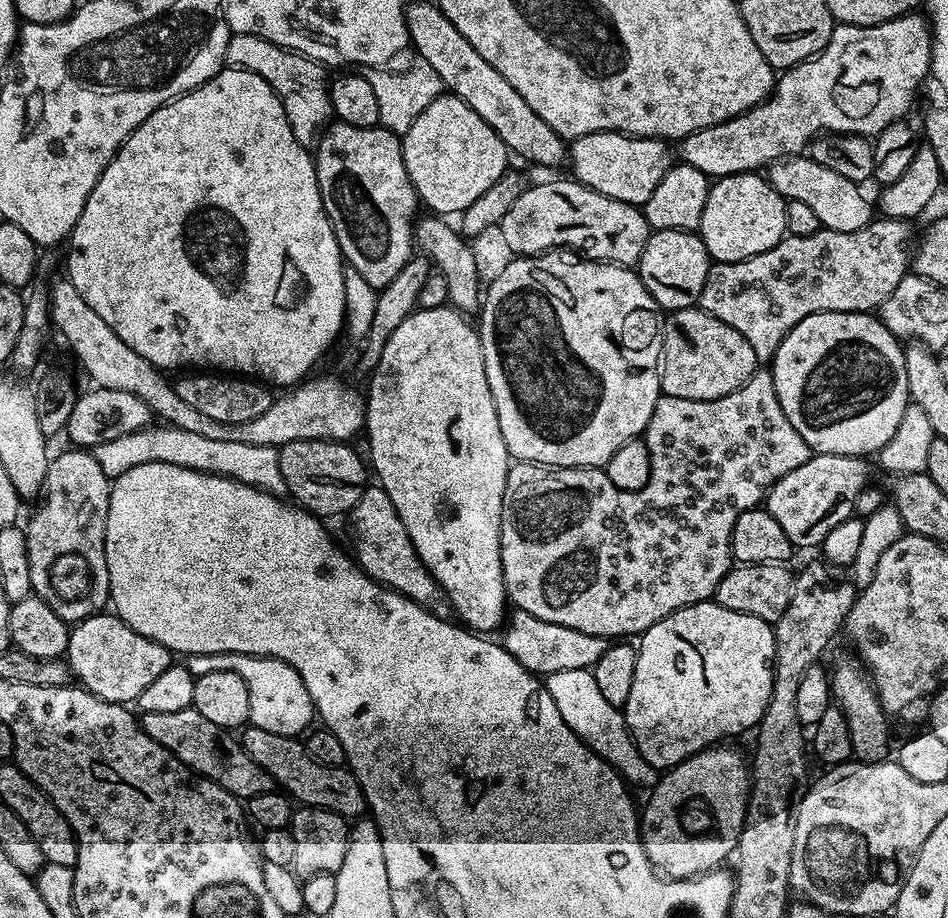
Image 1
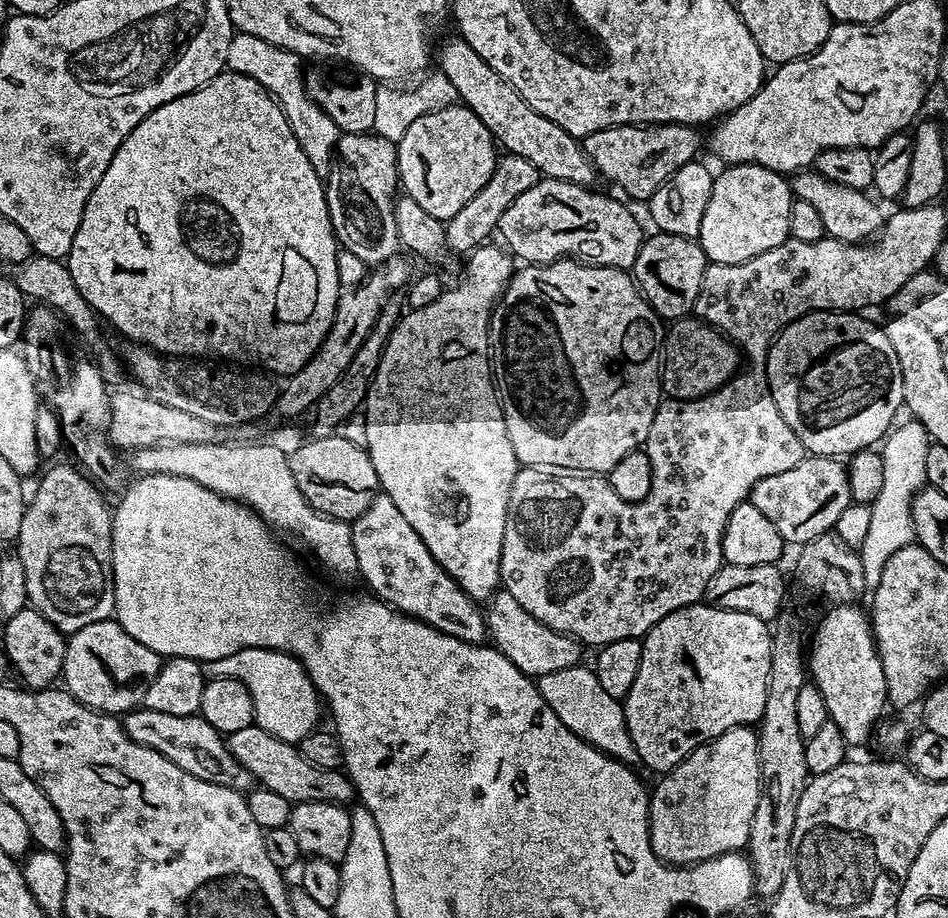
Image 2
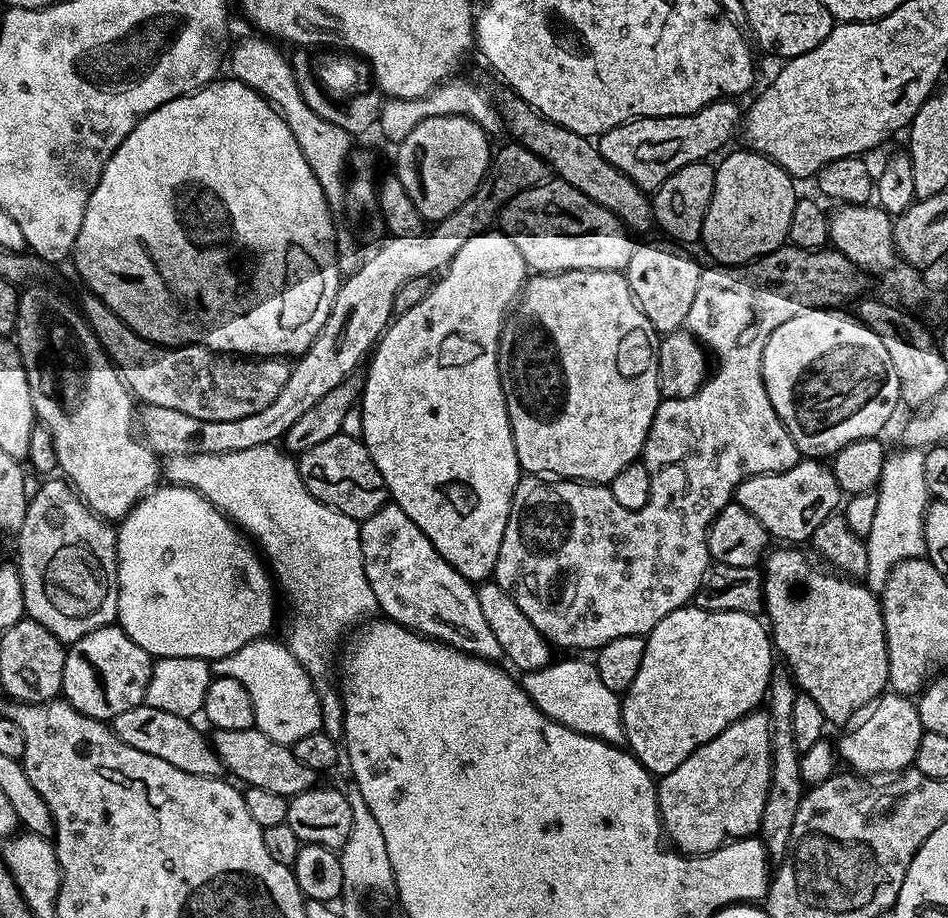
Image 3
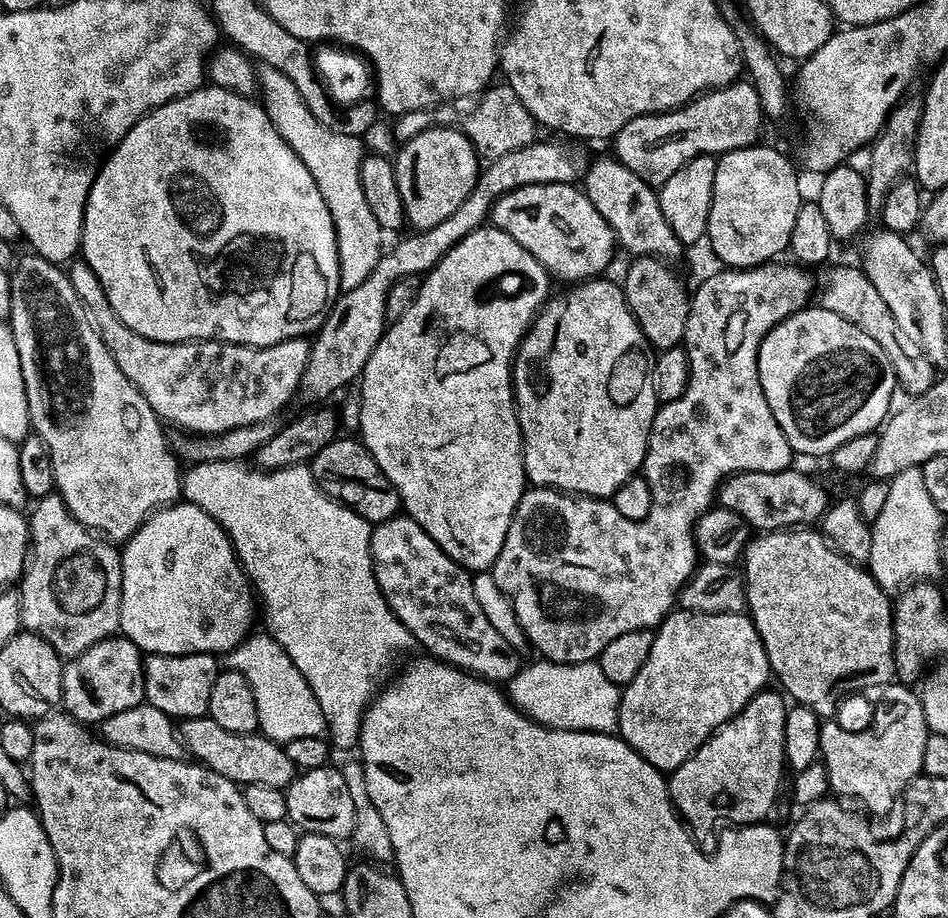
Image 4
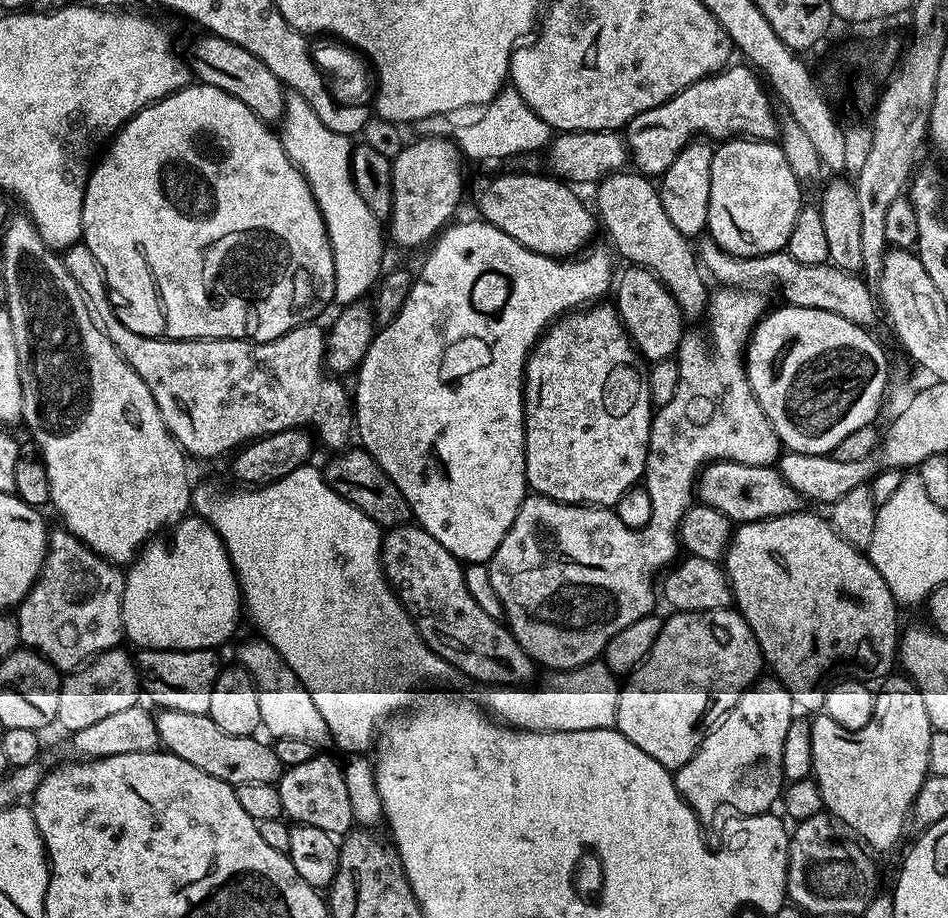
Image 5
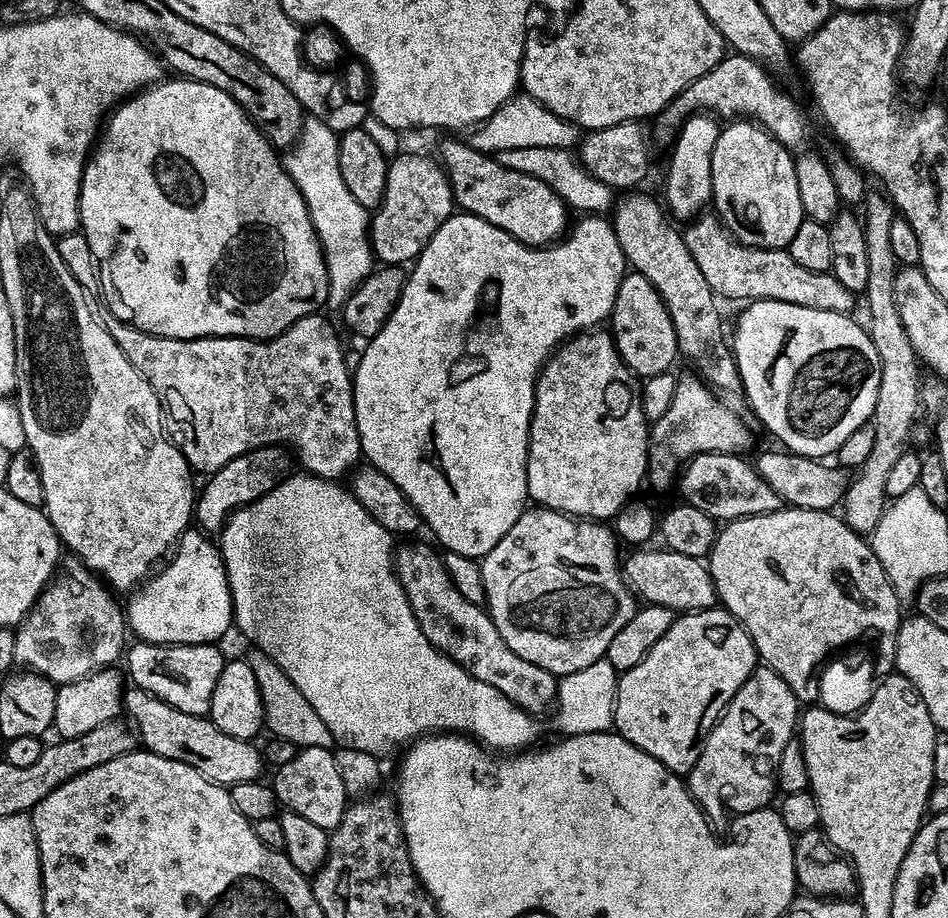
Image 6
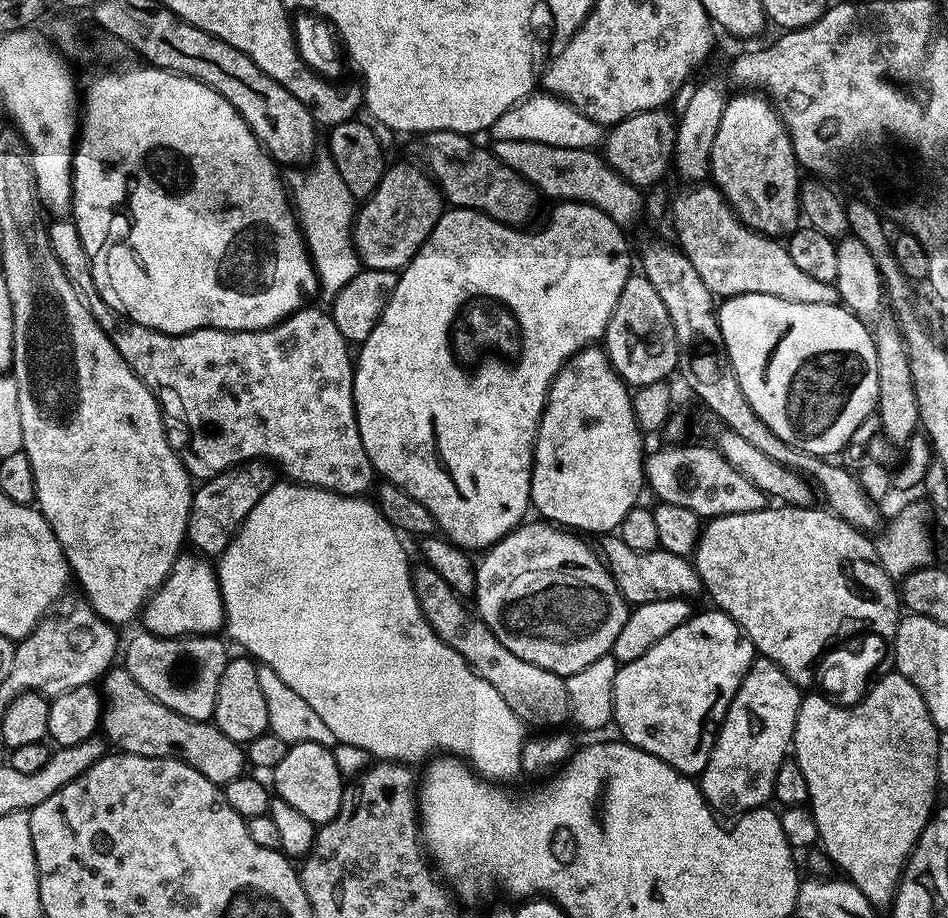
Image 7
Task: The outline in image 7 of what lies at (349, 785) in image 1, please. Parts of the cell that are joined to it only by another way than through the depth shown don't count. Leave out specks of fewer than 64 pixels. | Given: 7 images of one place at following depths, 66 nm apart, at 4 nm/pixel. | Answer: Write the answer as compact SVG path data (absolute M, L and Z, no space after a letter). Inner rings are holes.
M123 666L109 668L102 677L103 684L102 735L109 745L117 744L120 747L117 749L121 753L129 756L158 758L159 760L183 760L185 764L198 770L198 774L210 778L210 782L221 786L234 782L234 778L245 775L245 749L238 742L226 738L226 734L222 734L222 730L218 730L215 723L206 720L191 720L170 710L170 706L162 706L162 702L158 702L153 696L146 694L146 690L142 690L142 686L138 686L138 682L134 682L128 669Z

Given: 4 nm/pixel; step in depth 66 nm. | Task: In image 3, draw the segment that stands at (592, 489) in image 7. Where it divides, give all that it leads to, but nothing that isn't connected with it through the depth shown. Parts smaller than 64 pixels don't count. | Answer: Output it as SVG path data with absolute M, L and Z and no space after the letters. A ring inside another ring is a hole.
M570 270L555 274L536 274L525 283L514 311L507 317L504 332L500 336L500 385L506 398L506 410L514 434L514 450L518 454L521 469L528 474L551 474L565 480L582 480L593 484L611 485L614 474L626 470L626 466L641 459L644 443L654 414L661 402L658 378L658 354L660 340L656 327L646 318L640 303L628 285L624 272L607 272L606 270Z

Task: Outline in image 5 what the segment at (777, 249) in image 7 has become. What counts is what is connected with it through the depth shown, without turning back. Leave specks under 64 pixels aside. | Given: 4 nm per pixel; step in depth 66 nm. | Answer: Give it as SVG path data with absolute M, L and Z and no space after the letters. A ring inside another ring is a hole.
M711 238L701 239L698 244L698 258L703 269L716 280L715 283L729 288L741 288L751 292L777 288L784 295L783 303L794 308L813 308L838 314L861 326L872 326L878 312L878 300L863 275L838 270L831 264L803 264L789 252L775 252L754 258L730 255L713 242Z

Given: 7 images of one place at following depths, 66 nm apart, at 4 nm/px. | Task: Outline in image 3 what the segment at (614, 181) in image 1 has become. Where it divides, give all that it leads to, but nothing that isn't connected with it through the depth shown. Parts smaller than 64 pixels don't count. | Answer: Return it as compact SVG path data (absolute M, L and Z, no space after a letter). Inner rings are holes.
M732 98L716 100L693 116L651 116L627 120L603 132L598 138L602 158L610 162L626 178L630 178L642 191L652 194L682 166L707 161L719 148L727 149L732 135L737 135L742 124L742 108Z

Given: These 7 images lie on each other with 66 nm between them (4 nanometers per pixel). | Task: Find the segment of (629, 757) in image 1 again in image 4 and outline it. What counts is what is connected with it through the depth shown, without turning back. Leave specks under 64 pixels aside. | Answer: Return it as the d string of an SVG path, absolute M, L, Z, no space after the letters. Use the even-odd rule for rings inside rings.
M536 658L533 664L525 663L520 667L506 688L508 699L529 718L548 728L561 728L571 732L615 733L620 727L620 694L621 689L610 682L606 674L602 674L599 663L591 660L581 664L559 664L553 660Z

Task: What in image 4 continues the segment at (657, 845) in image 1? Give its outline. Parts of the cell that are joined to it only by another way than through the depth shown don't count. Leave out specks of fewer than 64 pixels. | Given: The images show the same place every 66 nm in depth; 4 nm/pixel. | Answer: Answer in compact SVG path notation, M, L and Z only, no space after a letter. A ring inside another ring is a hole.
M765 690L758 693L733 720L727 720L721 728L716 729L705 744L698 746L698 750L694 750L694 754L667 777L672 805L676 807L680 819L688 825L688 831L701 849L712 850L717 847L716 827L719 824L747 826L769 819L768 815L776 804L776 795L780 792L780 779L786 773L784 727L789 705L784 704L785 697L776 692Z

